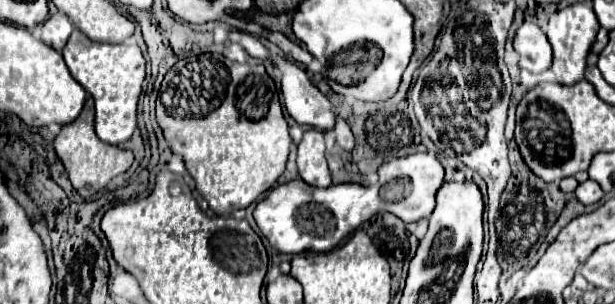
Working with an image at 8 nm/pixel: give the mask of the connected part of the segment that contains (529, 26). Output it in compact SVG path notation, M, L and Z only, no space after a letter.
M523 23L513 39L513 47L519 53L519 67L531 73L543 73L551 67L551 45L547 35L535 23Z

